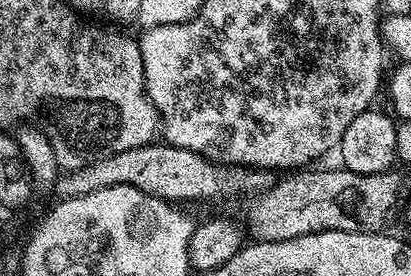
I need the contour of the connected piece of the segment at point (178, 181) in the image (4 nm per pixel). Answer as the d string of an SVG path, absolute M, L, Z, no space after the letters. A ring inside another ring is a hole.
M153 142L146 146L138 146L134 150L122 150L85 168L74 168L57 175L54 192L55 195L58 194L60 200L69 200L82 198L82 194L94 194L94 190L106 190L106 186L134 186L134 190L142 190L142 194L150 194L154 198L162 198L169 202L184 202L180 200L228 200L231 196L252 198L272 187L273 183L273 173L263 168L233 170L229 165L215 164L197 152L175 148L172 144Z

